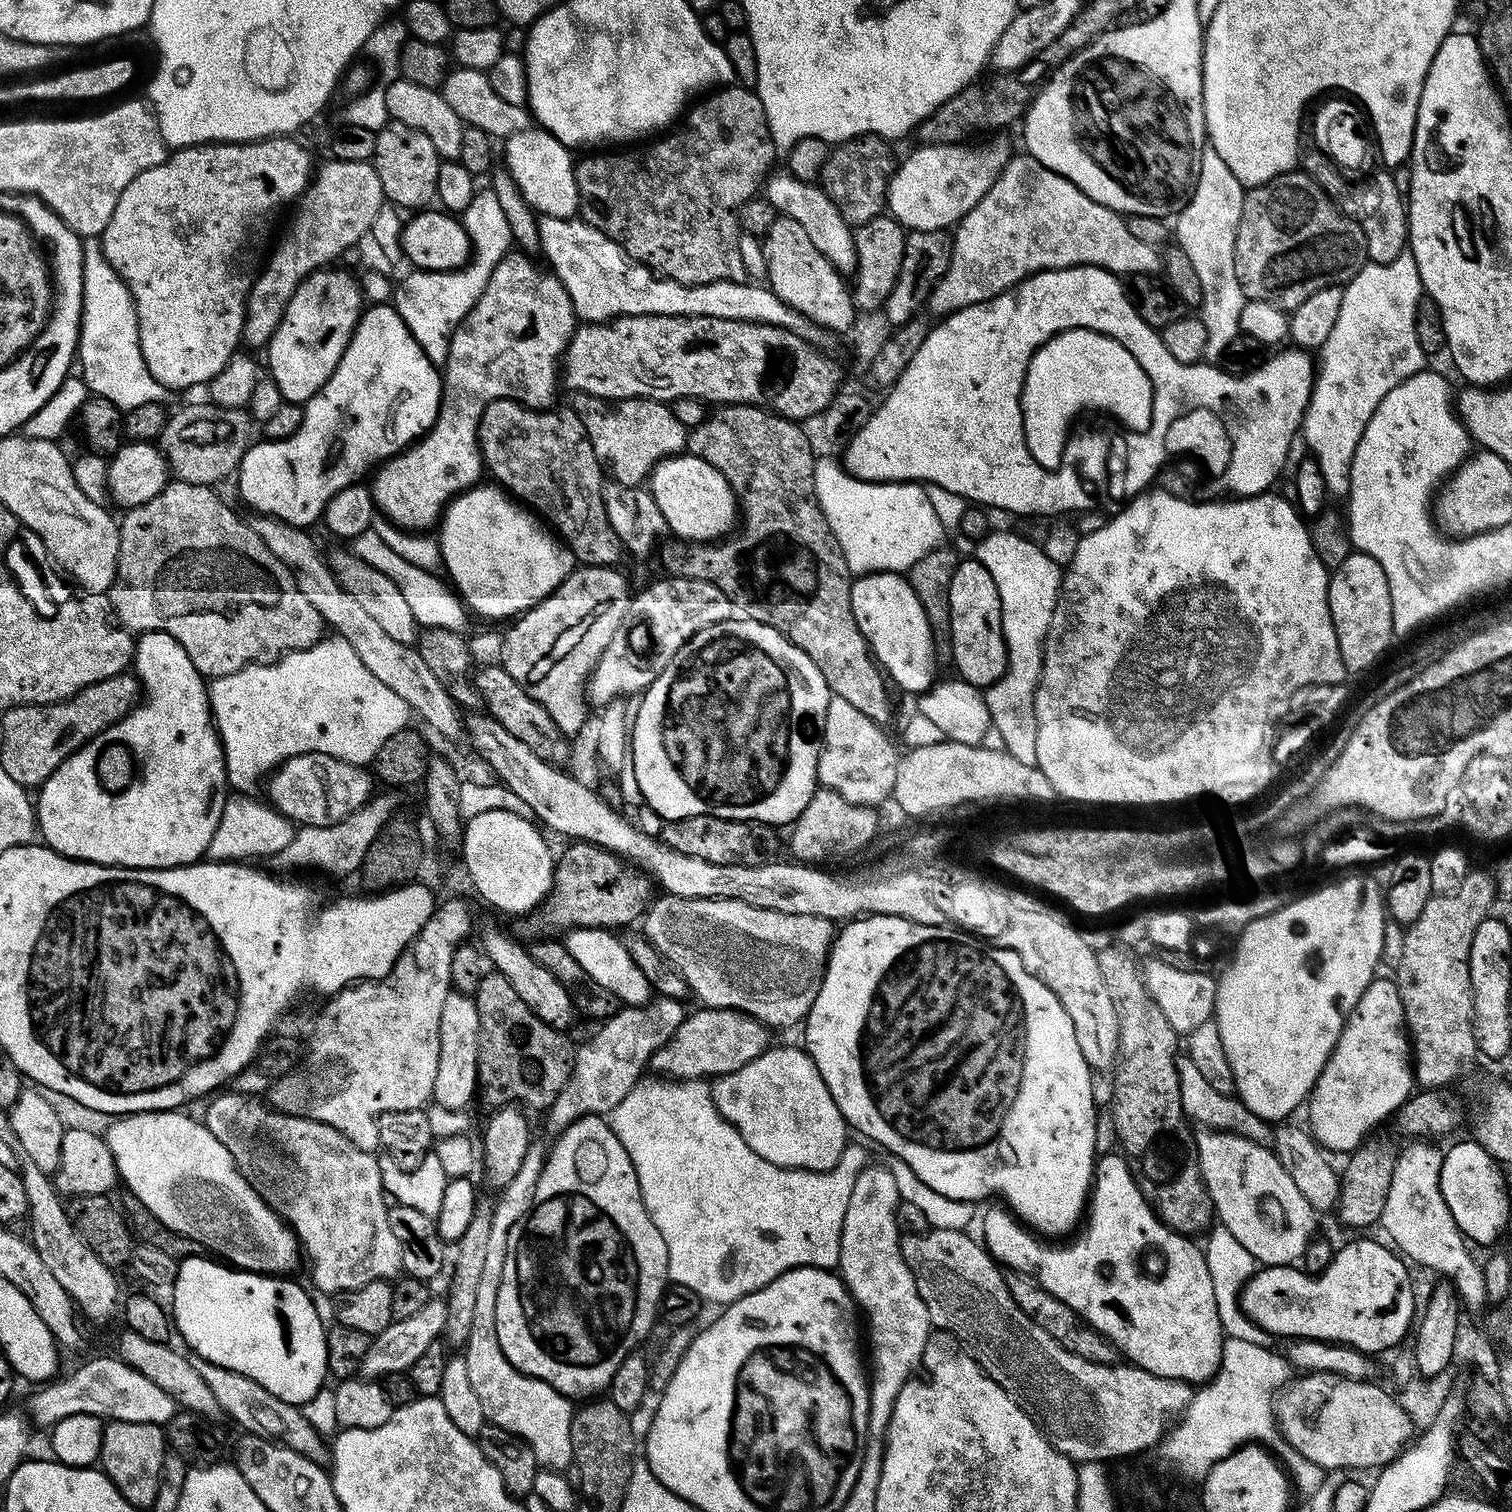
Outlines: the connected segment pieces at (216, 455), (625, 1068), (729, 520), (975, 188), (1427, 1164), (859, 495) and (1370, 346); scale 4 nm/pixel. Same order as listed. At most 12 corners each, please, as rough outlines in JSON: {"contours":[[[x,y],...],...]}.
{"contours":[[[247,409],[172,412],[158,447],[175,479],[211,487],[239,469]],[[681,1001],[621,1007],[577,1047],[547,1109],[560,1132],[640,1083],[682,1026]],[[677,454],[652,470],[667,531],[719,541],[738,524],[721,472]],[[930,144],[899,161],[887,211],[905,229],[951,229],[1014,149]],[[1444,1152],[1396,1157],[1382,1224],[1461,1293],[1482,1284],[1442,1198]],[[817,459],[853,574],[903,573],[946,529],[919,483]],[[1406,250],[1343,285],[1302,440],[1347,497],[1378,402],[1426,357]]]}

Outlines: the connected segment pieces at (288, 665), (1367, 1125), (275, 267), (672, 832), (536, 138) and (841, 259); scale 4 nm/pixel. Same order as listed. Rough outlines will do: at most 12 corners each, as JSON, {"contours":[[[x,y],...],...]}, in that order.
{"contours":[[[335,634],[208,689],[229,785],[409,723]],[[1373,978],[1306,1101],[1348,1154],[1413,1092],[1398,986]],[[329,159],[257,275],[243,343],[270,342],[294,290],[373,231],[371,163]],[[717,816],[670,820],[667,848],[718,866],[762,866],[777,829]],[[530,126],[503,167],[529,207],[563,220],[580,207],[573,153]],[[786,170],[762,196],[797,220],[841,274],[856,270],[856,237],[819,183]]]}

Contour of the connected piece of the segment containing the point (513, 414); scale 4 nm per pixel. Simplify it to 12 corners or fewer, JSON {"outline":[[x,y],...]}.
{"outline":[[490,402],[483,467],[581,565],[619,565],[582,422]]}

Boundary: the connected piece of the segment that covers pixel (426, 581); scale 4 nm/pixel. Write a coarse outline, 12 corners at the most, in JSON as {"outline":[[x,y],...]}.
{"outline":[[376,531],[353,555],[386,574],[421,627],[464,630],[466,606],[435,573],[399,558]]}

